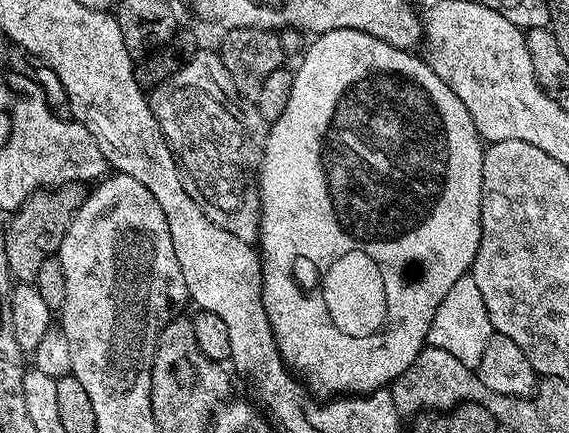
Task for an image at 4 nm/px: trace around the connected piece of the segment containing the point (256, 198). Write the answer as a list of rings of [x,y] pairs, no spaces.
[[[200,50],[179,72],[149,89],[148,99],[158,129],[166,137],[181,171],[189,179],[191,176],[198,187],[198,192],[195,191],[193,197],[200,210],[204,210],[207,218],[216,226],[220,226],[220,230],[228,230],[228,234],[240,238],[240,242],[257,245],[262,217],[258,169],[262,167],[262,151],[266,145],[268,124],[260,118],[257,108],[242,99],[232,78],[228,78],[228,70],[224,70],[222,57],[214,50]]]

